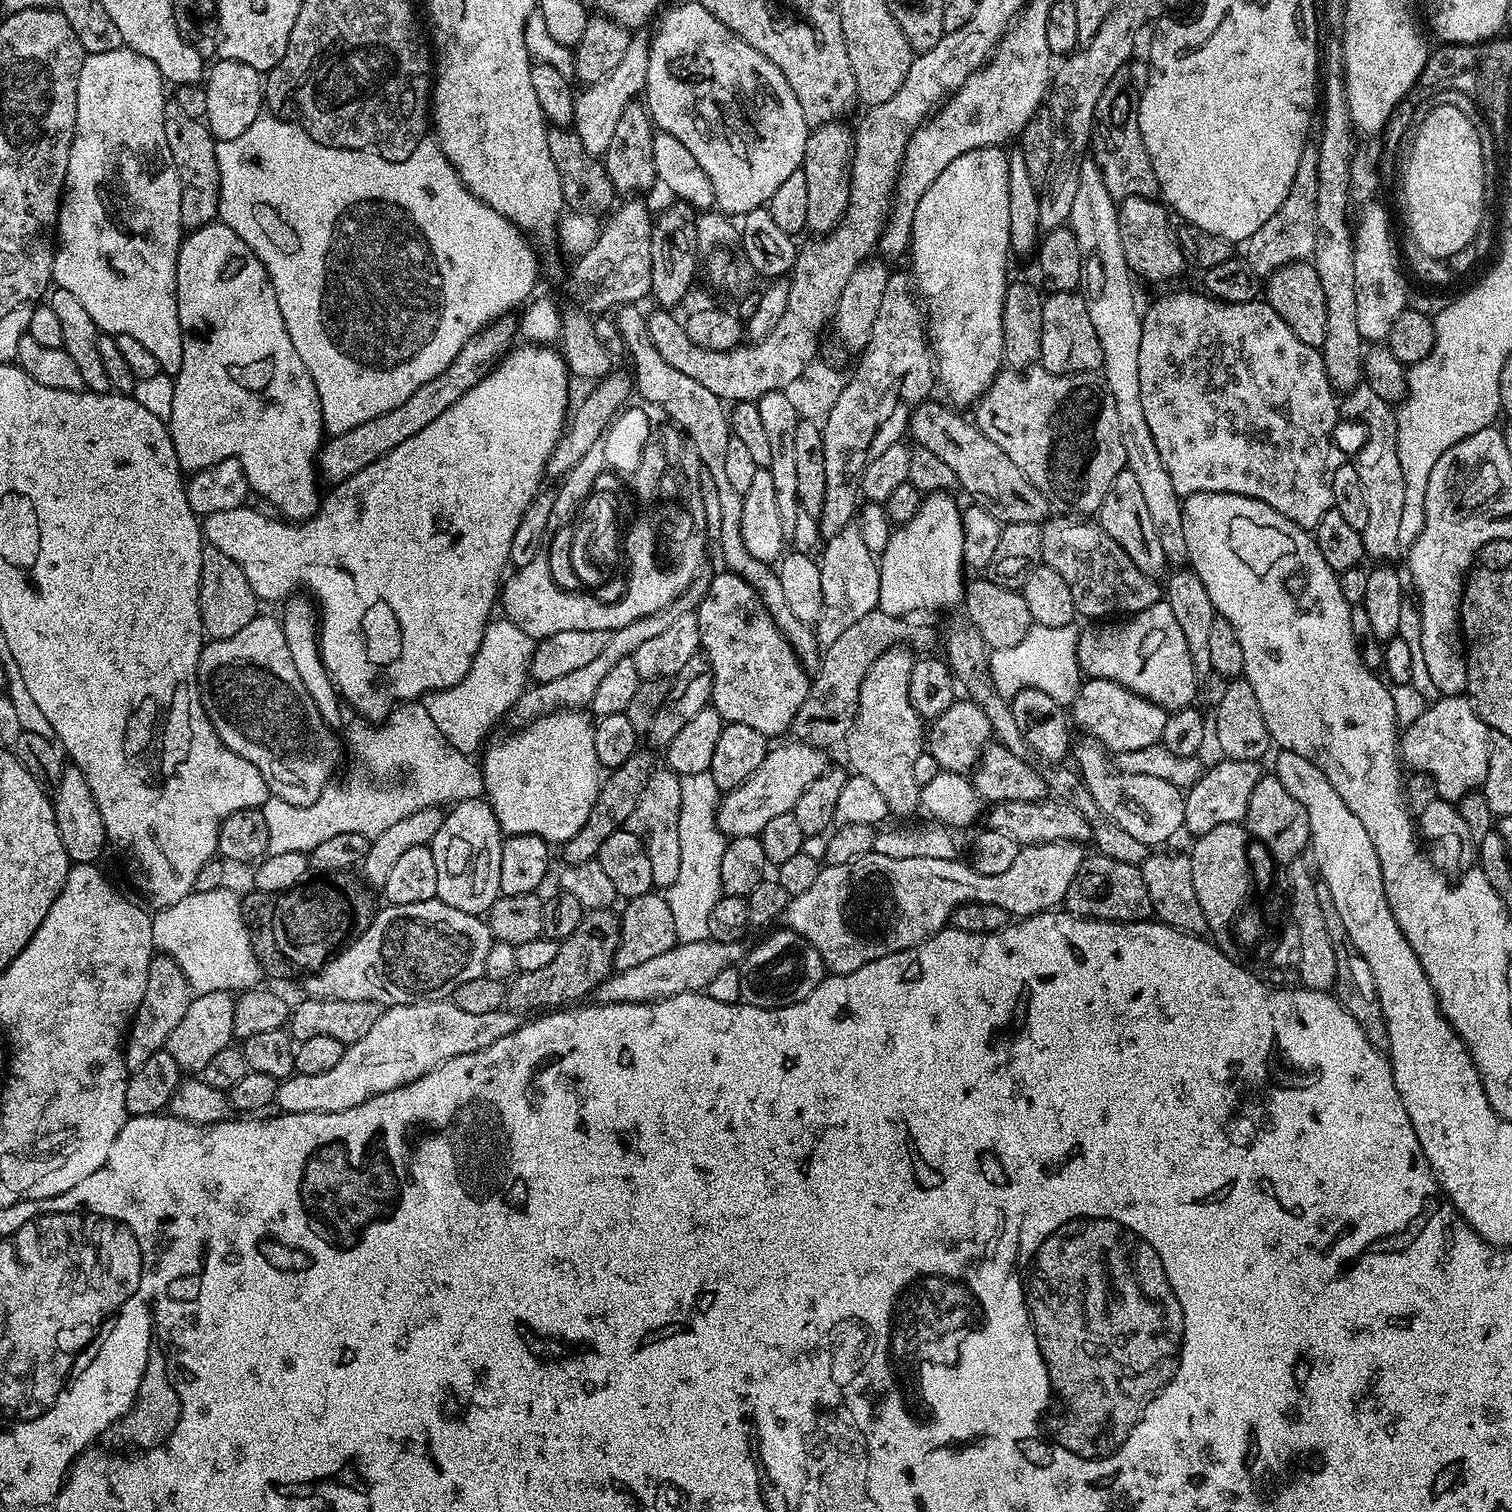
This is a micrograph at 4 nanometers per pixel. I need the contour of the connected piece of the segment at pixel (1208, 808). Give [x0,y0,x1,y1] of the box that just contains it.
[1184,758,1261,837]

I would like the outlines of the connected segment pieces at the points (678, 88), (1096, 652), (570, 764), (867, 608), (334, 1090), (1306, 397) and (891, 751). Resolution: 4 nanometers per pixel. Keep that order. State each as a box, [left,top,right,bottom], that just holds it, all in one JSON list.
[[644,2,810,218],[1078,602,1198,713],[482,710,602,846],[814,522,881,648],[275,998,521,1114],[1138,292,1346,530],[842,646,926,817]]

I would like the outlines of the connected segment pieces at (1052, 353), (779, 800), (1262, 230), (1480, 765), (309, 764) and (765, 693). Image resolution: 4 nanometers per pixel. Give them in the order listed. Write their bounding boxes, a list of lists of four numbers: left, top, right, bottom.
[[1039,291,1103,376],[716,742,830,837],[1242,147,1318,278],[1398,696,1490,802],[196,614,342,807],[695,570,810,738]]

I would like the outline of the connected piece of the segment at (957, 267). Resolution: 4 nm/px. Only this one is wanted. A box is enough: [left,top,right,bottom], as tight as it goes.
[910,146,1010,406]

